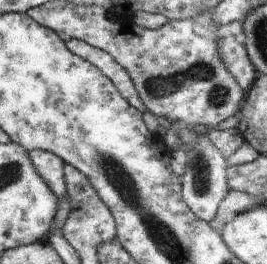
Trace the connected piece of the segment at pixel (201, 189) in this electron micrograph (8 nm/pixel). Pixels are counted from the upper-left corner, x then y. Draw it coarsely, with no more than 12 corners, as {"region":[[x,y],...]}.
{"region":[[196,126],[185,143],[183,200],[198,219],[214,222],[229,194],[228,160]]}

